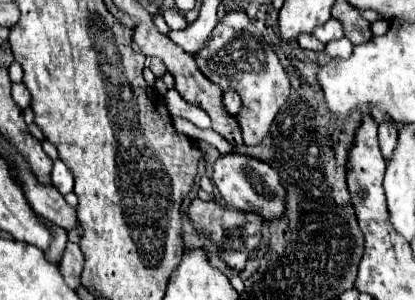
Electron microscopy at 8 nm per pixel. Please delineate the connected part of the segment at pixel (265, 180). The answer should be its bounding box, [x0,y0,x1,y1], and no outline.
[212,154,286,222]

